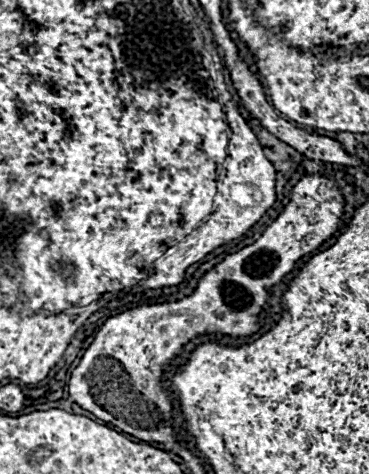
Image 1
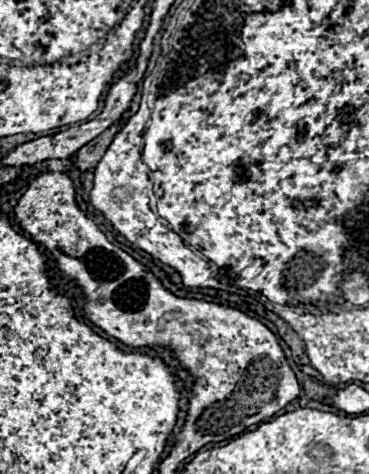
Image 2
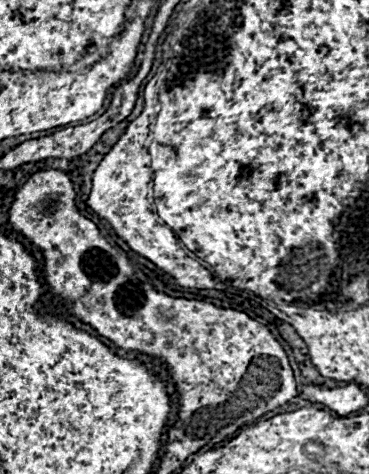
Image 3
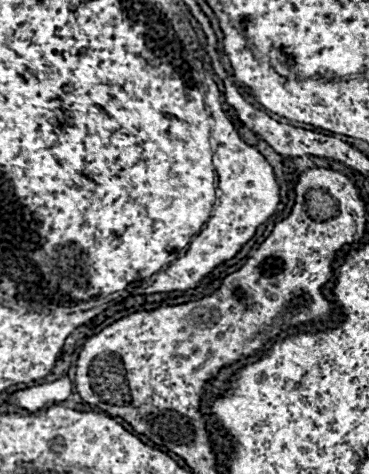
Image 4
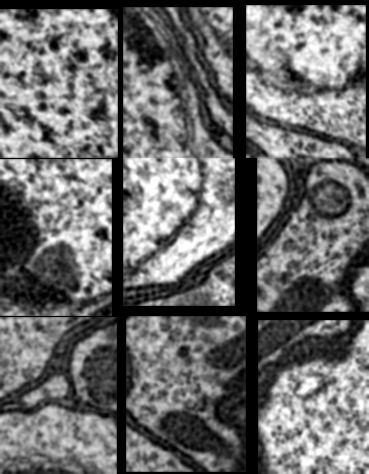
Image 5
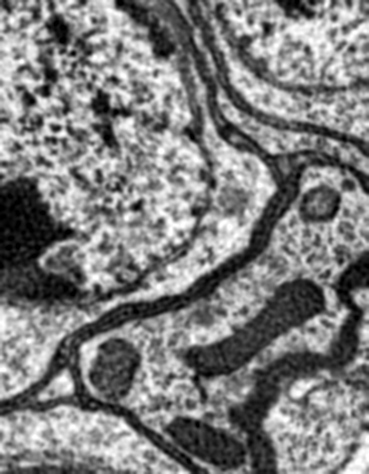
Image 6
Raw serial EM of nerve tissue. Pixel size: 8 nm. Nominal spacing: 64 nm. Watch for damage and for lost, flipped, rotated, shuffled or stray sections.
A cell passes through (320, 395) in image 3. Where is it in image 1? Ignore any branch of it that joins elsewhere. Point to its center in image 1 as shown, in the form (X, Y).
(12, 398)

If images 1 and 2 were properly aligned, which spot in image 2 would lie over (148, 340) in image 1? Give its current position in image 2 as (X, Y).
(220, 340)

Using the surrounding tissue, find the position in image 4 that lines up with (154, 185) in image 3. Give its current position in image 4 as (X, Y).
(214, 185)

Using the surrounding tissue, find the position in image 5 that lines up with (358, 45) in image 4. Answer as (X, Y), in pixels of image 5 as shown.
(354, 49)

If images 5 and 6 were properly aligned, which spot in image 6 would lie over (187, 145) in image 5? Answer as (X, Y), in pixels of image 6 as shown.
(200, 138)

